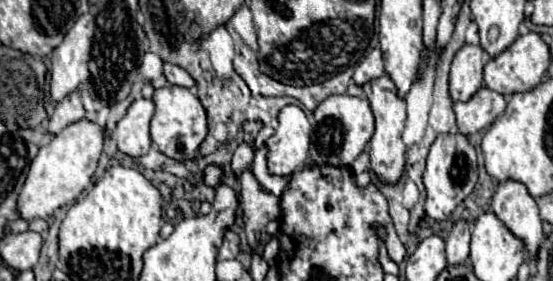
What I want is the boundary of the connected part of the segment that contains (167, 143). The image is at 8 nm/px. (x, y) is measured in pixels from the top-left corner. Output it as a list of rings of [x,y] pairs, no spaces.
[[[163,86],[155,90],[153,94],[153,104],[155,104],[155,114],[151,118],[151,140],[153,144],[169,158],[177,162],[193,160],[197,156],[197,148],[207,136],[207,114],[205,108],[201,106],[199,98],[183,88],[183,86]]]

